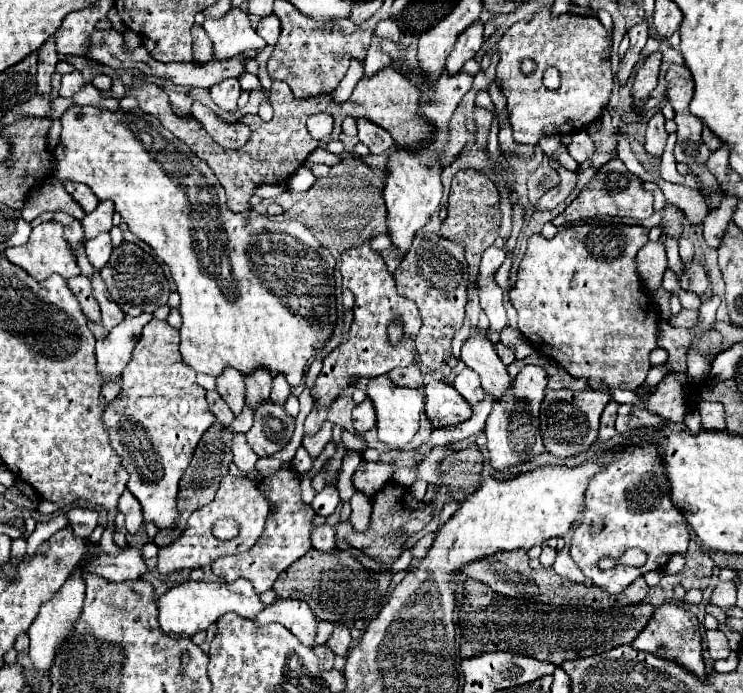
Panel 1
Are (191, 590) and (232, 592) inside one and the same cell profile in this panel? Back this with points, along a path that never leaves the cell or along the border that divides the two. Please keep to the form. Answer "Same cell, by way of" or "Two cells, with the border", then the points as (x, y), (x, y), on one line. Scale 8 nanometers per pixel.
Same cell, by way of (215, 599)

